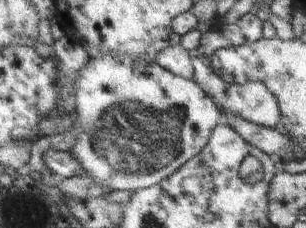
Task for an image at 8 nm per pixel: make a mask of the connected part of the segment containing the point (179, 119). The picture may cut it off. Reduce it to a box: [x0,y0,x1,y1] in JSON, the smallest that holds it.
[68,54,227,191]

